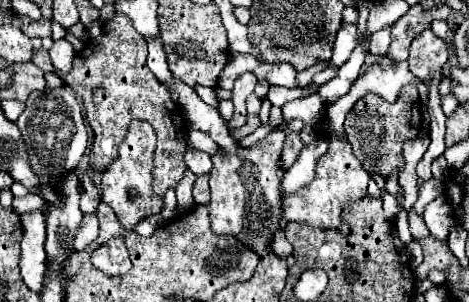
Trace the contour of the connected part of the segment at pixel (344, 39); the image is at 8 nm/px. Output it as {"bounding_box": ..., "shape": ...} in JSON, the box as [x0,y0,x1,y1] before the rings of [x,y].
{"bounding_box":[329,22,357,67],"shape":[[[343,22],[341,29],[336,34],[332,57],[329,60],[329,67],[340,67],[344,64],[349,59],[353,49],[355,49],[355,45],[357,45],[355,25]]]}

